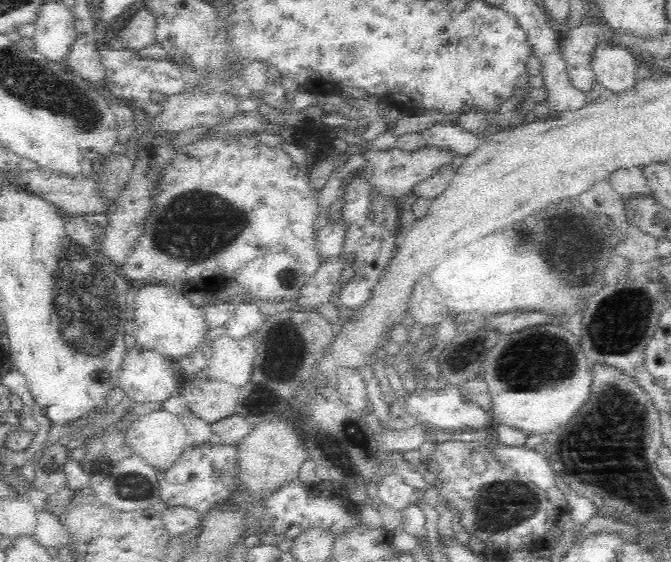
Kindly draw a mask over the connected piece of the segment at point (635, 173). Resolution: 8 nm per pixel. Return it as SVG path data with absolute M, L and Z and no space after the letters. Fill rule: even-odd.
M642 167L616 170L614 174L608 176L608 181L625 201L642 195L654 199L654 191L651 191Z

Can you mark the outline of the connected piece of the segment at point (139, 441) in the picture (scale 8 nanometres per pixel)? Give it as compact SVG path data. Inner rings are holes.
M157 407L142 408L140 412L146 412L146 410L150 410L150 414L140 416L138 422L134 422L132 426L128 423L124 426L123 441L146 464L150 464L157 471L165 471L176 462L177 458L180 458L182 451L189 445L188 434L174 414L162 411ZM126 428L130 428L130 430L126 430Z

